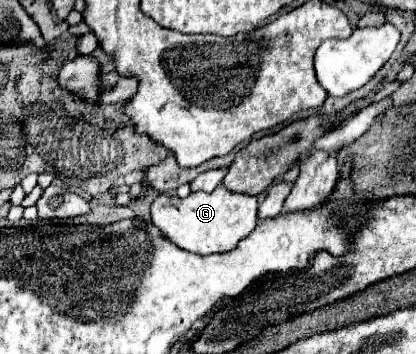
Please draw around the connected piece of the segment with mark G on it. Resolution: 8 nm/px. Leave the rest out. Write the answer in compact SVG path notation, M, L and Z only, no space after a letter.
M220 185L212 193L190 193L186 199L180 199L176 195L158 195L152 203L152 223L164 237L168 237L184 251L198 255L224 253L228 249L234 249L240 239L256 229L258 205L258 197L232 193L224 189L224 185Z

